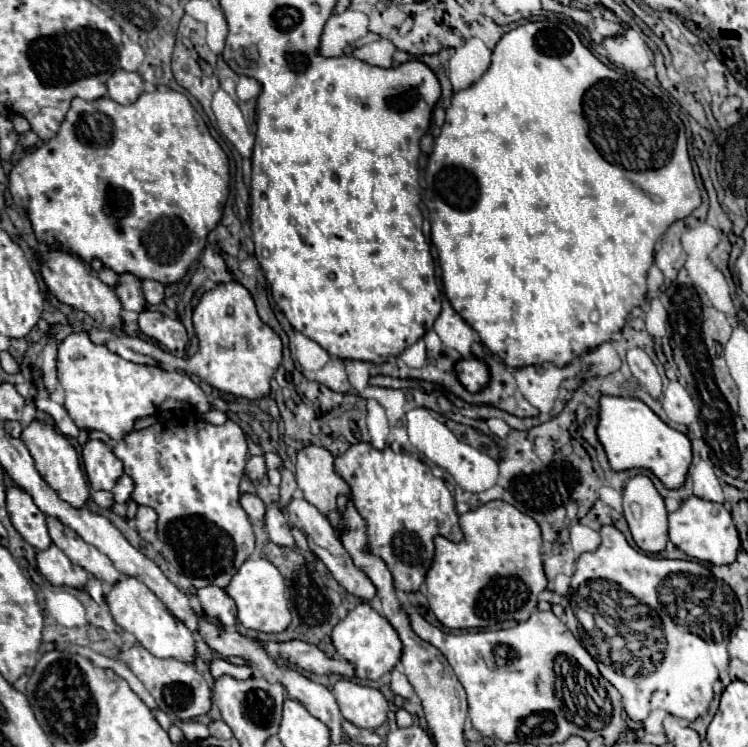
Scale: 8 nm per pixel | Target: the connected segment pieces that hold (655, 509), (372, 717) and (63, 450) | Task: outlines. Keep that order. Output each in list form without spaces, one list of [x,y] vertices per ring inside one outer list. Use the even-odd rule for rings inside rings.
[[[634,476],[626,486],[624,486],[624,518],[630,526],[632,538],[638,544],[640,550],[650,552],[650,554],[658,554],[666,548],[668,542],[668,522],[666,522],[666,506],[662,496],[656,492],[652,480],[648,476]]]
[[[338,680],[332,690],[342,716],[358,728],[376,730],[386,722],[388,702],[380,690],[360,686],[352,680]]]
[[[34,420],[24,432],[22,432],[22,440],[26,442],[32,458],[34,458],[34,466],[38,470],[38,474],[46,480],[46,484],[64,500],[68,502],[70,506],[76,506],[76,508],[84,508],[88,498],[90,498],[90,488],[88,488],[88,482],[84,478],[84,472],[80,470],[80,462],[78,462],[78,454],[76,450],[72,448],[72,444],[62,436],[58,434],[52,426],[40,422],[40,420]]]

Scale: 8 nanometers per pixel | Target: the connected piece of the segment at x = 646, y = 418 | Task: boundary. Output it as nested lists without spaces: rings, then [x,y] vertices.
[[[600,398],[596,436],[604,446],[610,468],[614,472],[644,468],[650,470],[666,488],[680,488],[692,460],[690,440],[664,424],[642,400],[636,398]]]

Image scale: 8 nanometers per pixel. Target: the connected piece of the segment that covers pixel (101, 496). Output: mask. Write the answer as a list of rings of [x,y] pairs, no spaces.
[[[106,490],[94,492],[94,494],[92,494],[92,500],[94,500],[94,502],[96,502],[100,508],[112,508],[112,504],[114,504],[112,492],[106,492]]]

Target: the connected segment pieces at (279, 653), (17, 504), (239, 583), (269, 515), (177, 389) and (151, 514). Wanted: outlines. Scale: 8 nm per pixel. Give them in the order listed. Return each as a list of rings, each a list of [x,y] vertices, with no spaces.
[[[302,640],[292,642],[268,642],[266,650],[272,658],[286,658],[290,664],[296,664],[314,674],[338,674],[338,676],[354,676],[354,666],[342,658],[328,658],[314,644],[306,644]]]
[[[16,486],[8,488],[6,506],[8,506],[12,526],[30,546],[34,546],[36,550],[46,550],[52,544],[52,538],[46,526],[46,516],[40,514],[38,506],[32,502],[32,498],[24,490]]]
[[[248,558],[228,584],[226,592],[236,602],[238,620],[244,628],[252,628],[266,634],[276,634],[288,628],[292,616],[286,600],[286,584],[276,566],[272,566],[272,562],[268,562],[266,558]]]
[[[272,506],[268,508],[266,512],[266,518],[264,518],[264,528],[268,530],[270,534],[270,540],[278,546],[286,546],[286,548],[292,548],[292,550],[298,550],[292,534],[290,534],[290,526],[288,526],[288,520],[284,518],[282,510]]]
[[[74,332],[58,346],[58,382],[64,388],[64,408],[68,410],[70,418],[78,428],[86,430],[100,430],[106,432],[112,440],[122,440],[128,432],[132,432],[134,422],[144,416],[152,416],[162,410],[190,410],[204,414],[210,410],[210,402],[204,396],[202,388],[192,382],[190,376],[180,372],[166,372],[158,366],[146,366],[146,364],[134,364],[118,354],[110,352],[106,346],[96,346],[88,340],[86,332]]]
[[[138,506],[138,514],[134,520],[134,526],[140,534],[140,538],[144,538],[146,542],[154,542],[156,540],[156,512],[148,506]]]

